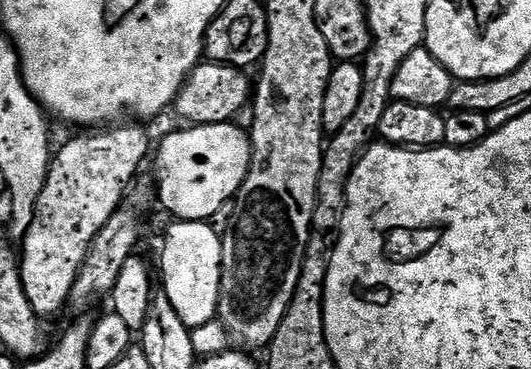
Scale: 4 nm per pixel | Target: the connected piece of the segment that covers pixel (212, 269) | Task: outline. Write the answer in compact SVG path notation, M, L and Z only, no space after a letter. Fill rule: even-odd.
M171 221L170 231L166 234L166 243L162 246L162 286L166 289L169 309L184 320L188 327L203 326L218 318L218 301L222 287L222 243L216 231L206 222Z

